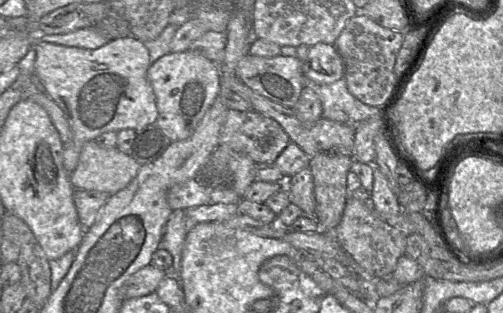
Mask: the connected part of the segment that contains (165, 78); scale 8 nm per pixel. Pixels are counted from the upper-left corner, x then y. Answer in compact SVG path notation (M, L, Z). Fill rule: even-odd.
M190 50L171 52L160 57L149 66L147 78L158 111L154 124L171 142L184 140L192 134L220 91L219 65Z

